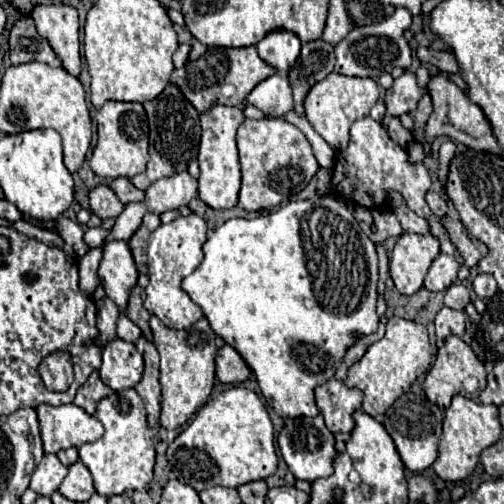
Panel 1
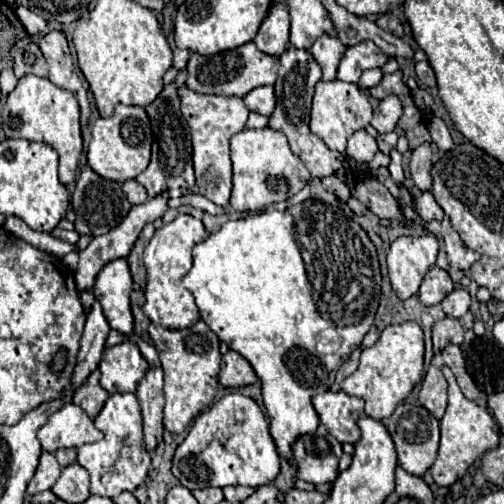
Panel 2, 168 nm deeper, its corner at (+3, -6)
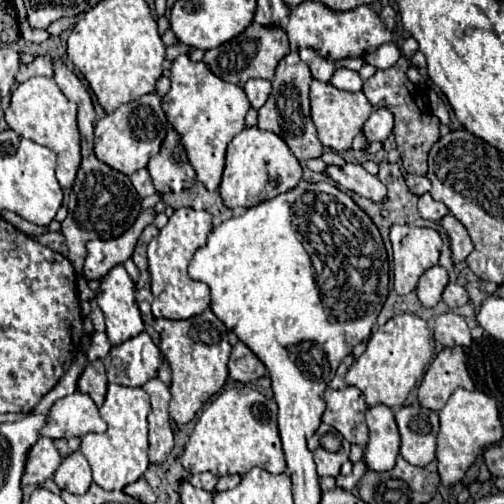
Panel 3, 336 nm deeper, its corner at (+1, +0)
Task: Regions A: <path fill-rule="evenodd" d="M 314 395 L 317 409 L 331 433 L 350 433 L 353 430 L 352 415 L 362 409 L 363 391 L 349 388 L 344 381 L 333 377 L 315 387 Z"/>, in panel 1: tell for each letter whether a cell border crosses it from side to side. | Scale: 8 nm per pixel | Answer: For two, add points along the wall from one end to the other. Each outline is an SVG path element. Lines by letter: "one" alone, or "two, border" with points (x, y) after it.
A: one

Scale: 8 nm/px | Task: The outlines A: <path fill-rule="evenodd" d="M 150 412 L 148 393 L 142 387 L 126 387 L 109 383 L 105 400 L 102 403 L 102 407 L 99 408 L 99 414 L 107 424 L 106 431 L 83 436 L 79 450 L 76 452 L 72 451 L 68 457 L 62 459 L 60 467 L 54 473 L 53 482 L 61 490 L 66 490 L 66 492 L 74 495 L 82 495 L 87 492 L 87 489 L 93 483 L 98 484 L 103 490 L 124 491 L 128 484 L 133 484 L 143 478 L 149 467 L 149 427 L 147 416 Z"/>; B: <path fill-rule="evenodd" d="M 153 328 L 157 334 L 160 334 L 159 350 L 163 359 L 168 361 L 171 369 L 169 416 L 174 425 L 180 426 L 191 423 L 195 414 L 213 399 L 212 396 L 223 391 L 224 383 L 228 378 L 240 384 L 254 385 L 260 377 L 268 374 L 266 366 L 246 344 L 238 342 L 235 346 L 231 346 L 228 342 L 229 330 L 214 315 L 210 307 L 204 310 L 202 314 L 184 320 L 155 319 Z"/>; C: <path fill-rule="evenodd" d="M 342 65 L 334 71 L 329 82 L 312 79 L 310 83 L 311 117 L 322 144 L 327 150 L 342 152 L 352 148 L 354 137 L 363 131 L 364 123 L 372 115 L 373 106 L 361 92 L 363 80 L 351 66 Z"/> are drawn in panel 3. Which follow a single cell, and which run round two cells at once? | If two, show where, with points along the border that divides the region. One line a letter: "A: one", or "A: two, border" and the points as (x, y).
A: two, border (78, 451), (89, 464), (93, 482)
B: two, border (233, 347), (226, 364), (229, 377)
C: two, border (329, 83), (343, 90), (360, 91)

